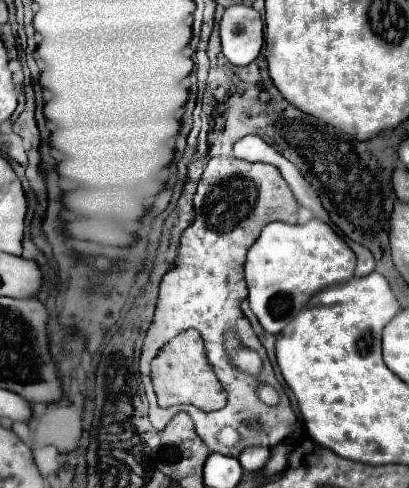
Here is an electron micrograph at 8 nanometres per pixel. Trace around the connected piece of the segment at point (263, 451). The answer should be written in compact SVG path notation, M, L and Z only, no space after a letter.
M245 447L237 459L245 471L259 471L269 459L269 449L267 447Z

